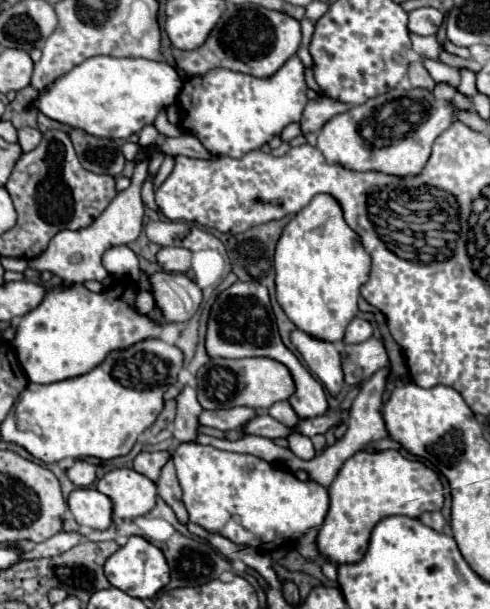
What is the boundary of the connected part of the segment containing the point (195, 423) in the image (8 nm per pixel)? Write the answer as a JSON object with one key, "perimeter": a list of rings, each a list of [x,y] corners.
{"perimeter":[[[184,387],[182,393],[176,397],[178,401],[178,413],[172,423],[172,435],[178,441],[194,441],[198,437],[200,429],[200,413],[202,407],[196,399],[196,391],[192,387]]]}

